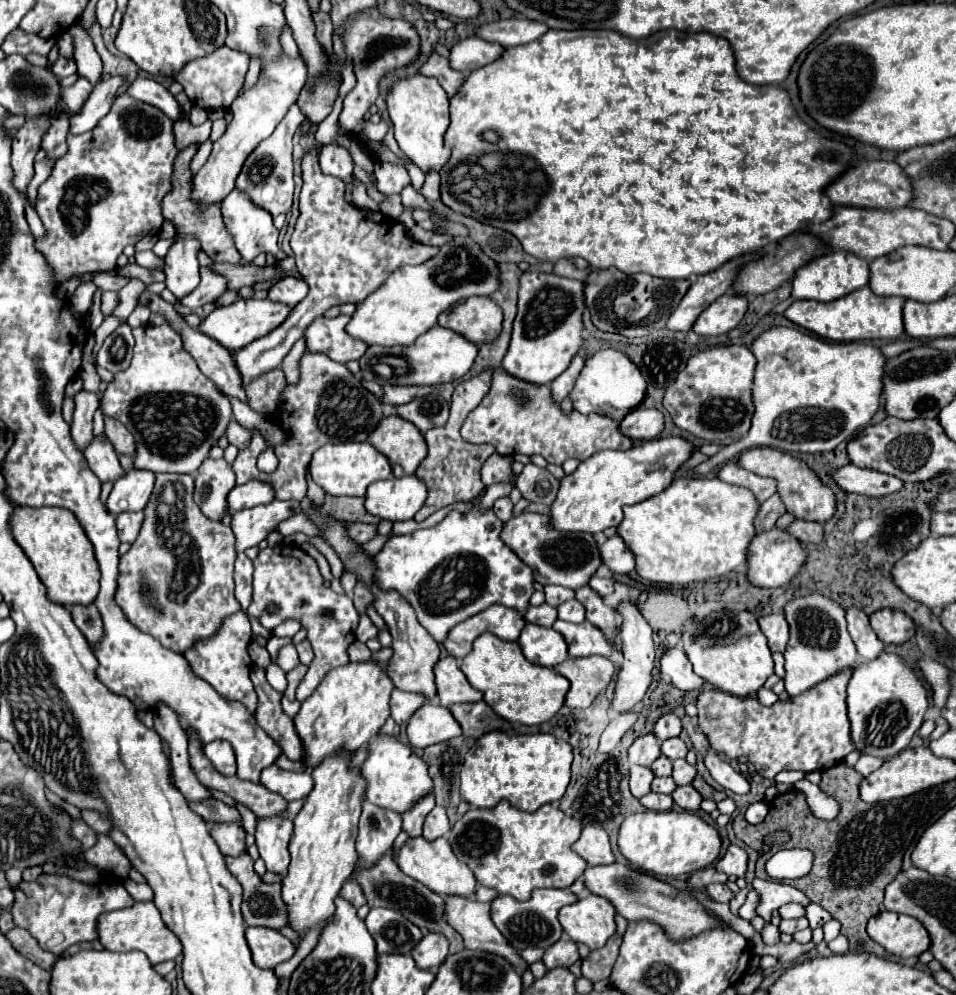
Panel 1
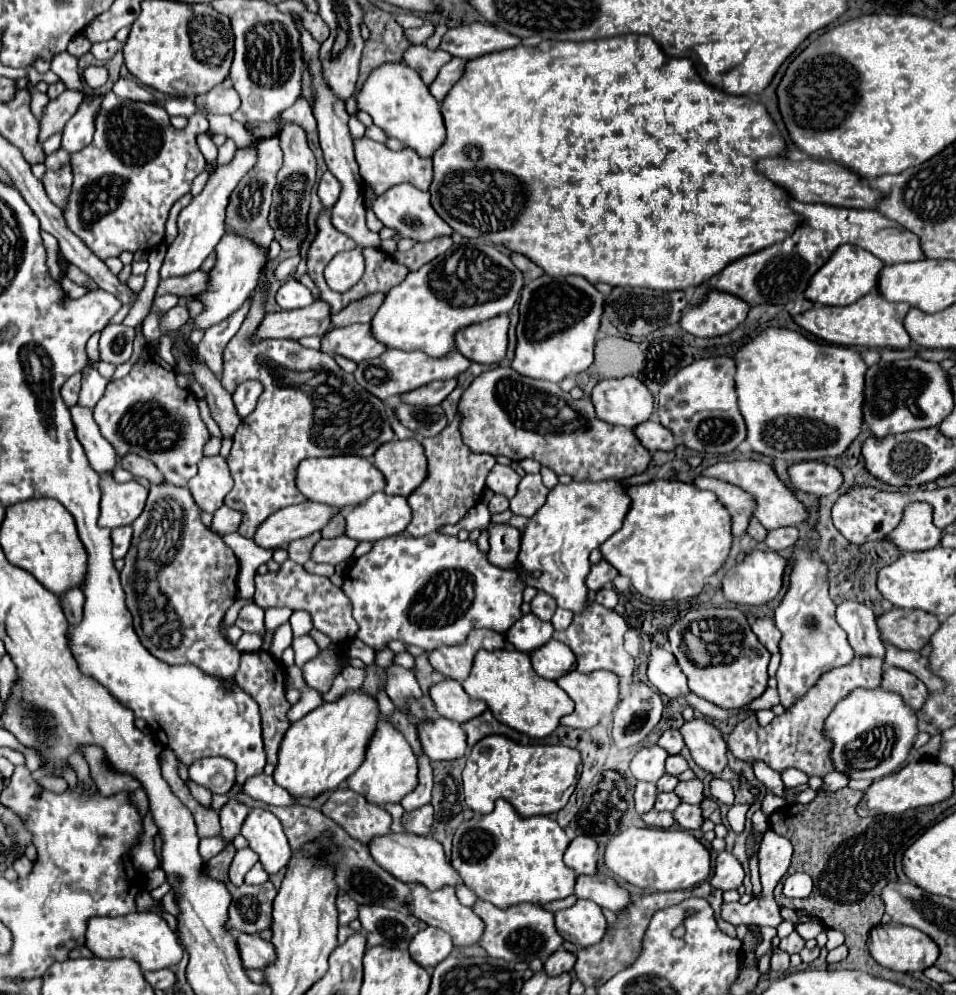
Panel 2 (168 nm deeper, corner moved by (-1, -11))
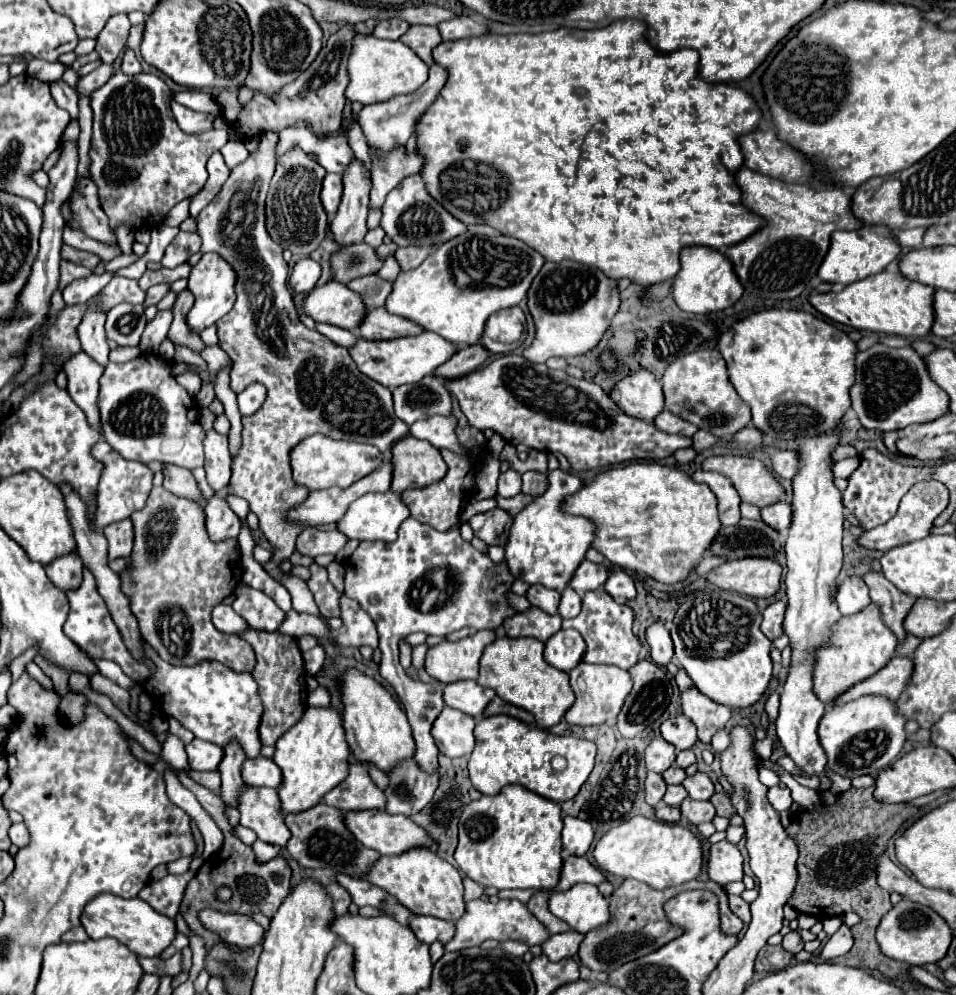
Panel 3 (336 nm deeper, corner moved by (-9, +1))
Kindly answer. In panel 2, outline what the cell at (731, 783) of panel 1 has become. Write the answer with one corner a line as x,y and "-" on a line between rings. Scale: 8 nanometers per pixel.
691,720
679,728
691,756
699,768
719,776
727,766
727,744
721,732
705,720

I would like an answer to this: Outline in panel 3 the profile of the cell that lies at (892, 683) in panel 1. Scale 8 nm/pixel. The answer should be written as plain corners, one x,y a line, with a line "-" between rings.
861,696
861,700
853,700
849,704
831,708
829,712
825,712
825,716
821,718
819,728
817,728
819,742
821,742
825,756
827,756
827,768
833,770
835,774
841,774
847,778
881,772
885,766
889,766
893,760
897,760
897,756
907,740
903,726
905,726
905,718
897,716
895,702
885,700
883,696

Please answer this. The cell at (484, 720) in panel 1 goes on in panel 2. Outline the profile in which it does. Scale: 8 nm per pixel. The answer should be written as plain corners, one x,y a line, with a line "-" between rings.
485,710
483,714
479,714
477,718
469,720
463,724
463,730
467,734
467,746
469,750
485,736
491,736
491,734
501,734
501,736
507,736
511,740
521,740
523,734
519,732
513,732
511,728
507,728
505,724
501,724
499,720
493,718
493,714
489,710

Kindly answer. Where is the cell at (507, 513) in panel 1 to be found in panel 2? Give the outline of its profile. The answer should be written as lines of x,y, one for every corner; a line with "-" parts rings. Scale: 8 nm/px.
495,494
495,496
491,498
491,502
489,502
489,510
491,510
491,514
501,514
501,512
505,512
507,508
509,508
509,500
507,500
505,496

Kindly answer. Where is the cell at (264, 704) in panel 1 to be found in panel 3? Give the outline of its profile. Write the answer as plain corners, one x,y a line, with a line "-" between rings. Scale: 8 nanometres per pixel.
247,628
237,634
239,638
247,640
257,656
257,664
251,672
255,682
259,684
259,698
263,702
263,716
259,722
259,738
261,744
273,746
291,726
295,726
303,712
305,712
305,696
307,696
307,684
305,684
305,668
303,668
303,656
297,646
297,640
293,636
281,634
281,632
263,632
255,628

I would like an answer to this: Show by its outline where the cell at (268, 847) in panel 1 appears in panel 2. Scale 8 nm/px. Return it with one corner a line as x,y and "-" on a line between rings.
255,808
249,812
241,834
247,838
249,848
257,852
259,862
267,874
277,874
291,858
291,846
283,832
281,822
267,810

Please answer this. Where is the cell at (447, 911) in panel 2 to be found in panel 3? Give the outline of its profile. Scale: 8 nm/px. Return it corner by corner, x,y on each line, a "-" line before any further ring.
409,848
399,856
381,856
365,876
373,886
383,888
399,904
415,914
431,914
435,918
455,922
463,914
463,884
459,870
439,858
431,848

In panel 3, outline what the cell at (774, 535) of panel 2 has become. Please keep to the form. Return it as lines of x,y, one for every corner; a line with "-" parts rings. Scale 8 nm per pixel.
779,500
771,506
765,506
765,508
761,508
761,518
767,524
771,524
771,528
785,532
791,524
791,504
787,504
785,500

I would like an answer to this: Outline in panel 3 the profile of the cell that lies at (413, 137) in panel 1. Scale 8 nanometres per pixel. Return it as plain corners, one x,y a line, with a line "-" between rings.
355,34
353,48
347,62
349,84
345,88
347,100
357,100
361,104
383,102
395,94
415,92
429,76
429,66
411,52
399,40
379,40
373,34

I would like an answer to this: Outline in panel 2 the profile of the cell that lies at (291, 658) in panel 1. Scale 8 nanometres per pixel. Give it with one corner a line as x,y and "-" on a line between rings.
283,624
277,628
275,632
275,638
273,638
273,646
271,646
271,654
275,660
281,662
281,656
283,656
283,650
287,646
291,646
293,642
293,632
291,632
291,626
289,624

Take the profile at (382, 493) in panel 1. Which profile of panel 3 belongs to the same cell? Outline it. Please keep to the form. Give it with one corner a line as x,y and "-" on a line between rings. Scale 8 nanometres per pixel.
367,494
355,500
349,512
345,512
345,516
337,520
337,530
347,538
359,542
393,542
397,538
401,522
407,516
407,506
399,500
397,494

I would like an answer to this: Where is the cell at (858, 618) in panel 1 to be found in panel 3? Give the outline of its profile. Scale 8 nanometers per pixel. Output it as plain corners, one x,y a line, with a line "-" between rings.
849,576
837,586
835,602
843,616
851,616
851,614
863,610
871,602
869,588
859,576

